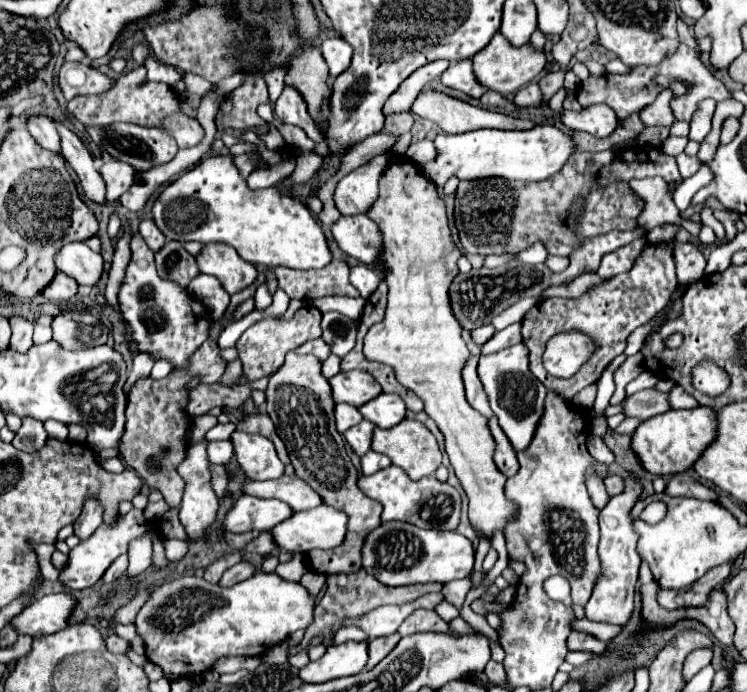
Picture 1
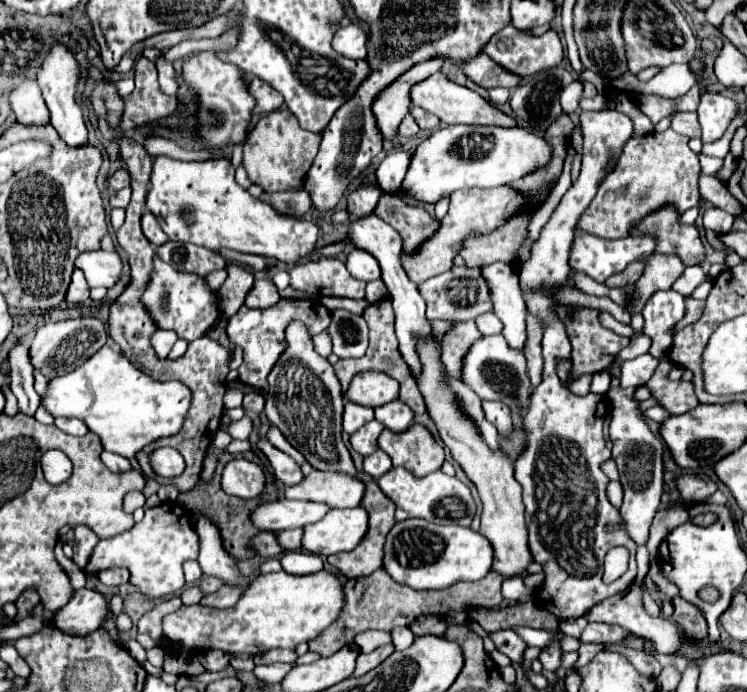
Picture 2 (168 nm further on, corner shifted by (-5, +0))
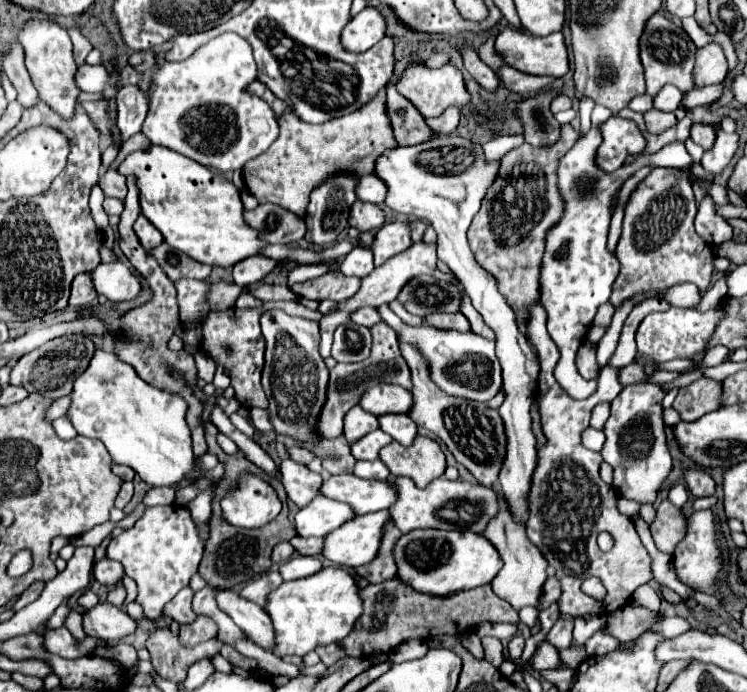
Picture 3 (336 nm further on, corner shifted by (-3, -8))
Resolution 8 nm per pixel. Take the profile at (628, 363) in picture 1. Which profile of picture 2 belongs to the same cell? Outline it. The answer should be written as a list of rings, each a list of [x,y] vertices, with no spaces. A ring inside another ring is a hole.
[[[685,298],[685,308],[687,308],[687,316],[677,324],[677,330],[681,330],[683,326],[689,326],[691,322],[699,320],[703,310],[705,310],[705,300],[693,300],[693,298]]]

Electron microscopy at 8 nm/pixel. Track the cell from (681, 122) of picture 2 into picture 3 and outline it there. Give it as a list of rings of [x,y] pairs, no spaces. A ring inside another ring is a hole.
[[[695,122],[691,126],[691,140],[695,144],[699,144],[701,148],[709,150],[715,142],[715,130],[709,126],[709,124],[701,124],[701,122]]]

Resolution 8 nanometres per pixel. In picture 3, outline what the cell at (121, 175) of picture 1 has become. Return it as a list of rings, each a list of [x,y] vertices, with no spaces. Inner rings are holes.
[[[107,170],[105,176],[101,176],[99,180],[105,196],[113,196],[113,198],[125,198],[127,194],[127,184],[125,184],[125,176],[119,174],[117,170]]]

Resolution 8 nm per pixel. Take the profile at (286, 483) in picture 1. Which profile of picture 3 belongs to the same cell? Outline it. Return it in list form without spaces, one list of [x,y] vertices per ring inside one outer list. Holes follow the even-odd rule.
[[[337,474],[323,482],[319,490],[325,498],[347,502],[355,514],[387,510],[395,502],[395,490],[387,482],[363,480],[355,474]]]

